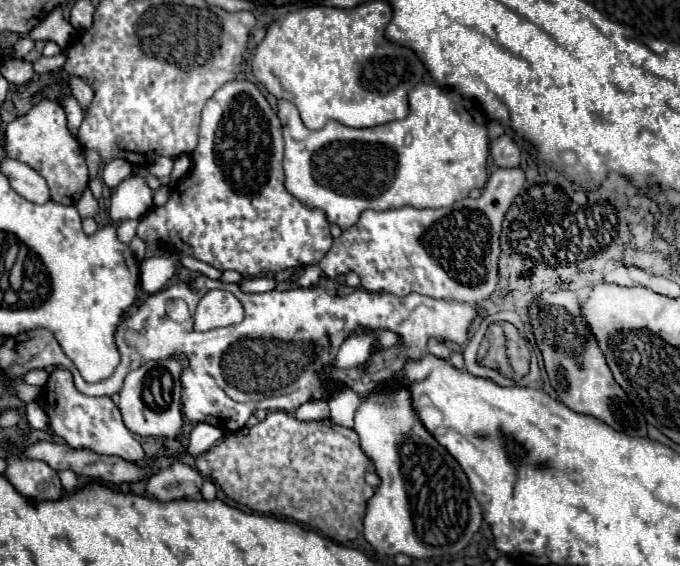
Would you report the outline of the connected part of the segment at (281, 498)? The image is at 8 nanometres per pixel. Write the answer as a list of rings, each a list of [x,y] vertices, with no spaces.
[[[269,412],[267,418],[251,426],[247,434],[229,434],[219,446],[195,458],[195,468],[199,474],[211,478],[229,500],[247,506],[257,514],[269,514],[297,524],[307,524],[339,544],[355,540],[363,530],[365,506],[375,494],[375,488],[365,482],[365,470],[371,464],[373,462],[369,456],[361,450],[355,430],[337,426],[331,420],[301,422],[287,412]]]

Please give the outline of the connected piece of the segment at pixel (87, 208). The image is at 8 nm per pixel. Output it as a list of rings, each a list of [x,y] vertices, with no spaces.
[[[89,188],[83,192],[83,196],[79,198],[79,202],[77,202],[75,206],[77,206],[81,218],[95,216],[95,214],[97,214],[97,208],[99,208],[99,204],[97,204],[97,200],[91,196],[91,190],[89,190]]]

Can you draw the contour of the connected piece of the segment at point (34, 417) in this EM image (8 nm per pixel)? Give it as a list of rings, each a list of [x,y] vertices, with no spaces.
[[[29,402],[29,404],[25,406],[25,422],[27,422],[29,428],[33,428],[33,430],[49,430],[47,412],[45,412],[43,406],[39,406],[37,402]]]

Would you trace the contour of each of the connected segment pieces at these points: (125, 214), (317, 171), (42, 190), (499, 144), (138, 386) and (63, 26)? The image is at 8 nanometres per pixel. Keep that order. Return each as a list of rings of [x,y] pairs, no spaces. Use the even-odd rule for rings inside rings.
[[[137,168],[137,174],[125,178],[115,194],[111,196],[109,216],[113,222],[123,222],[131,218],[143,218],[153,208],[153,190],[145,182],[147,168]]]
[[[417,84],[407,96],[413,96],[413,104],[409,104],[409,116],[403,118],[403,120],[393,120],[393,122],[387,122],[387,124],[381,124],[381,126],[373,126],[373,128],[349,128],[349,126],[343,126],[335,120],[327,122],[325,128],[313,132],[313,130],[307,130],[305,124],[301,122],[299,118],[299,110],[287,102],[287,100],[279,100],[279,118],[283,122],[283,138],[285,138],[285,158],[283,158],[283,168],[285,168],[285,188],[289,194],[293,194],[303,206],[307,208],[319,208],[325,212],[327,220],[331,224],[337,224],[341,230],[347,230],[351,228],[363,210],[367,208],[373,208],[373,210],[393,210],[393,208],[401,208],[401,206],[413,206],[413,208],[445,208],[445,206],[451,206],[455,204],[457,200],[463,200],[469,196],[469,192],[473,188],[483,188],[485,182],[487,182],[487,156],[489,156],[489,138],[487,138],[487,126],[485,124],[479,124],[471,112],[471,108],[465,104],[465,100],[459,96],[459,94],[451,94],[447,90],[443,90],[441,86],[437,84]]]
[[[7,158],[3,160],[3,174],[9,178],[15,192],[19,192],[25,200],[33,204],[45,204],[51,198],[43,176],[39,176],[33,168],[27,168],[27,164]]]
[[[503,134],[491,142],[491,156],[499,168],[517,168],[519,166],[519,148],[507,134]]]
[[[169,356],[165,360],[145,362],[141,368],[127,374],[125,384],[119,392],[119,410],[129,432],[137,436],[161,436],[175,438],[181,434],[183,412],[181,412],[181,372],[187,366],[185,356]]]
[[[55,8],[37,28],[31,30],[31,38],[33,40],[51,40],[51,42],[57,42],[63,50],[67,48],[67,44],[71,42],[75,30],[73,26],[63,18],[63,10],[61,8]]]

